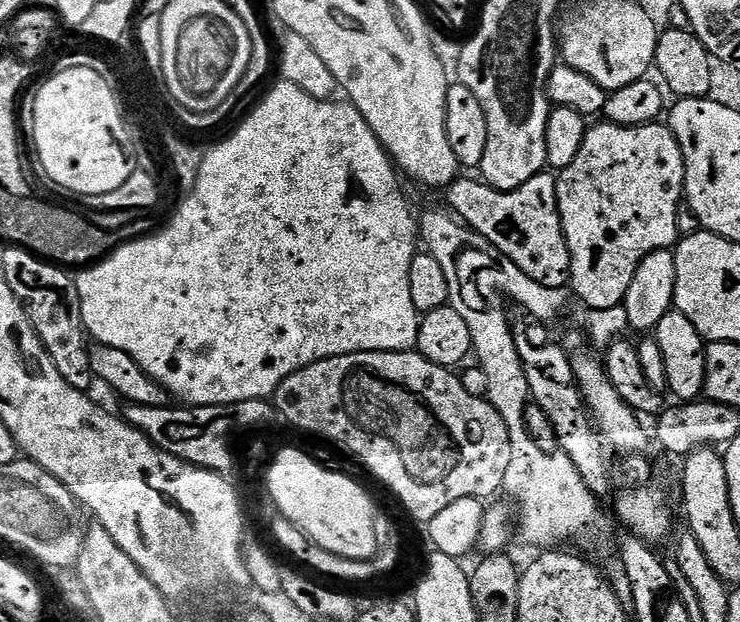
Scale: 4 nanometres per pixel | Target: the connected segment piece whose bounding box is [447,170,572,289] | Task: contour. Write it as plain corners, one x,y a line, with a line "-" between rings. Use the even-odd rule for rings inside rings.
545,170
509,192
500,192
479,179
464,179
453,180
447,189
451,211
479,239
490,241
534,282
563,289
570,280
572,259
560,221
560,205
556,203
557,177

